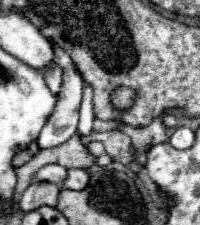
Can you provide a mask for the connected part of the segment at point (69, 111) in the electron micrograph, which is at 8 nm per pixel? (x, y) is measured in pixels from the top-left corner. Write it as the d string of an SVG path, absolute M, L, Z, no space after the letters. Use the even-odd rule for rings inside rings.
M54 45L56 59L54 63L62 69L62 89L58 93L58 103L48 117L44 129L38 135L40 149L56 147L64 141L68 141L72 135L76 135L78 117L80 117L80 101L82 101L82 77L78 75L72 59L66 55L66 51L60 51L60 47Z

